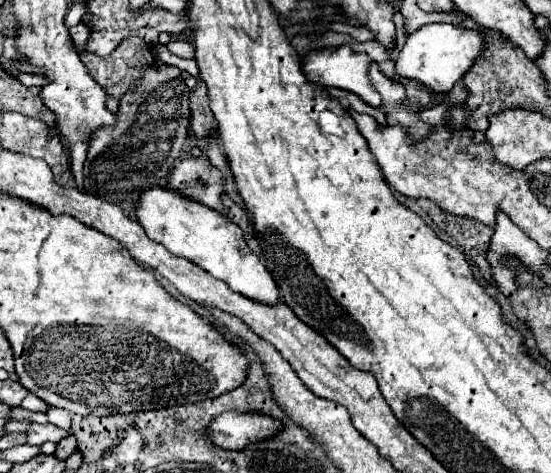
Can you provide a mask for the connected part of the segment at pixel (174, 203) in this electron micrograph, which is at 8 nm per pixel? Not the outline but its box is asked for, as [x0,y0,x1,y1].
[135,187,277,303]

